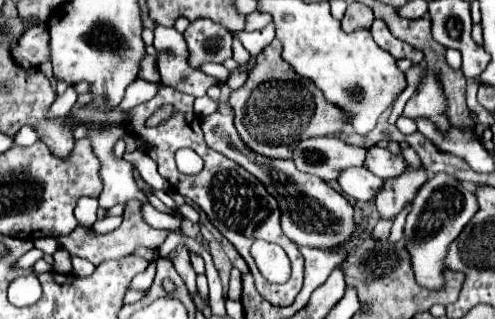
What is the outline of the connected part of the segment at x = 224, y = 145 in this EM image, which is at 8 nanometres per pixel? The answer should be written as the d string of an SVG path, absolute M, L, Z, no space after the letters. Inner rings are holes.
M227 103L219 105L219 109L201 121L201 129L205 133L205 141L211 149L223 153L235 163L243 165L251 175L255 175L267 191L279 201L281 207L281 227L283 233L293 239L297 245L315 247L323 251L337 251L343 243L349 243L355 233L355 207L347 197L337 193L333 187L299 171L293 159L269 159L263 155L255 155L245 143L239 139L239 133L233 127L233 111Z

